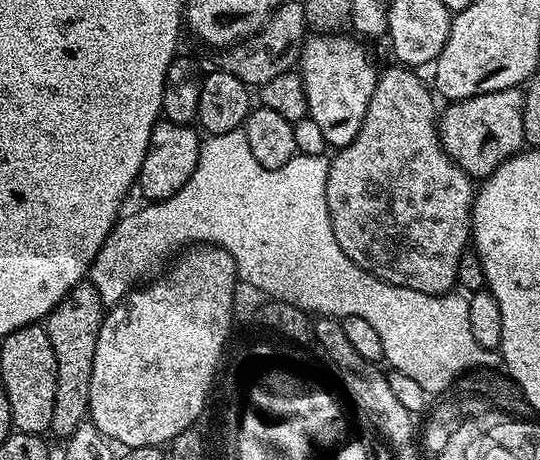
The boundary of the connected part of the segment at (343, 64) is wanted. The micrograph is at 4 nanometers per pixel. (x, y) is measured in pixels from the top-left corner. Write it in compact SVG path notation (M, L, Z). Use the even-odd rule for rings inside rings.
M338 31L306 36L299 62L309 104L307 117L319 125L327 145L334 150L351 144L359 135L379 76L378 66L369 62L369 53L361 46L364 44L356 36L345 35Z

